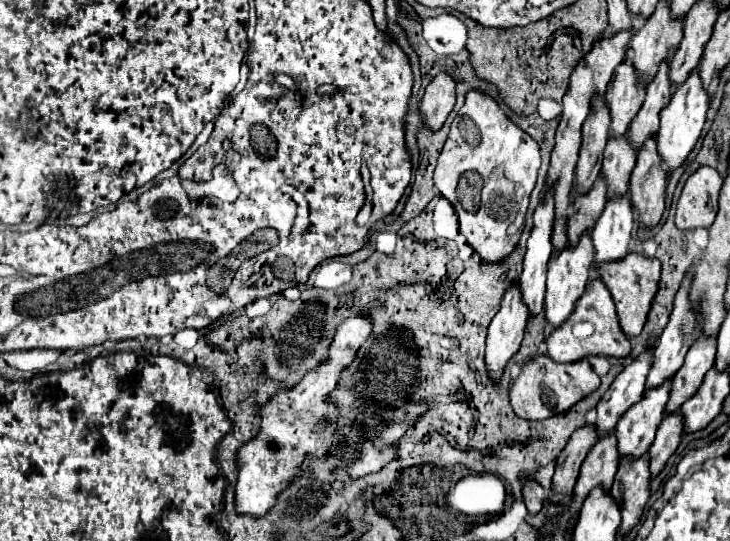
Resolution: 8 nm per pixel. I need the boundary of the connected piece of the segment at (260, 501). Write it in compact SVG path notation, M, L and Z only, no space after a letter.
M351 317L341 321L335 327L335 335L329 345L327 359L317 365L317 369L309 369L305 377L293 385L289 391L273 395L267 403L263 403L257 413L261 417L259 433L241 445L235 455L239 473L235 485L235 513L251 515L255 519L265 517L269 509L277 503L277 497L283 489L291 485L291 481L299 475L303 461L325 459L331 455L333 433L337 429L339 409L331 399L331 391L339 383L341 371L347 369L361 345L371 335L371 319L369 317Z

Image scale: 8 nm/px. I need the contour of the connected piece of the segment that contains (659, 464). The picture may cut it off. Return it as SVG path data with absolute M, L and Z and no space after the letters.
M679 413L665 417L665 421L661 421L655 441L649 447L649 471L653 473L653 477L657 477L657 473L665 467L667 459L675 453L677 445L681 441L681 417Z

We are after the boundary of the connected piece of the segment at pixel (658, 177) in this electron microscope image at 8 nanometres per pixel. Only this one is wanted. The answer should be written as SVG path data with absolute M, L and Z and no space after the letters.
M655 139L645 141L641 153L637 153L637 165L629 181L629 197L633 197L633 209L637 213L637 225L651 229L661 221L665 209L665 171L661 169L661 157L657 155Z

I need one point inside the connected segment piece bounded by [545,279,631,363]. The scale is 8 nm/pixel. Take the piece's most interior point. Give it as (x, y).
(592, 329)

